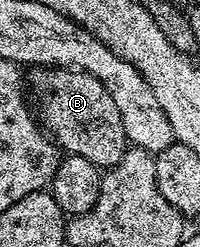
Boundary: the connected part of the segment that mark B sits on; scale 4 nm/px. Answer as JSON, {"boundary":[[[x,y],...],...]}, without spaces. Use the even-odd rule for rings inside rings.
{"boundary":[[[41,68],[36,71],[38,74],[31,78],[31,90],[37,93],[37,102],[41,105],[39,109],[39,121],[46,131],[56,140],[57,144],[70,154],[79,154],[87,160],[91,160],[96,166],[102,168],[112,168],[117,166],[119,160],[122,159],[126,151],[129,149],[129,141],[126,136],[126,130],[123,128],[123,116],[119,116],[119,108],[115,108],[115,100],[111,100],[111,92],[107,92],[107,88],[98,80],[94,74],[89,74],[85,70],[76,68]]]}

